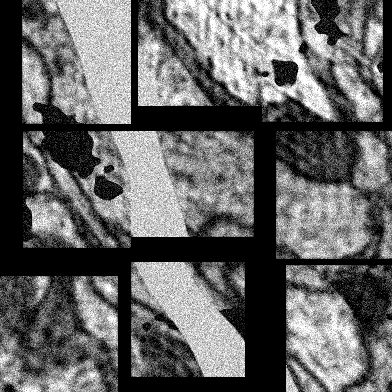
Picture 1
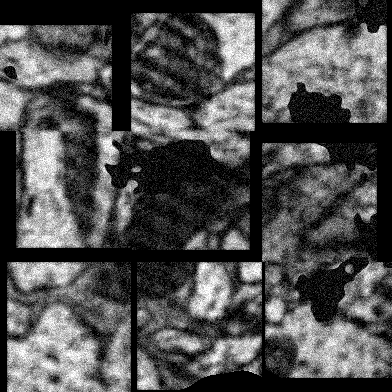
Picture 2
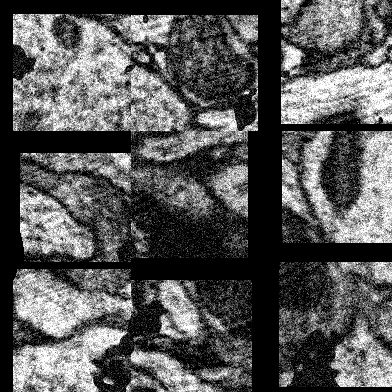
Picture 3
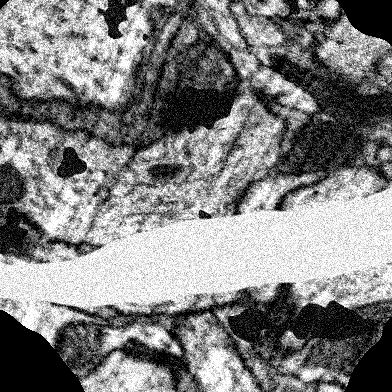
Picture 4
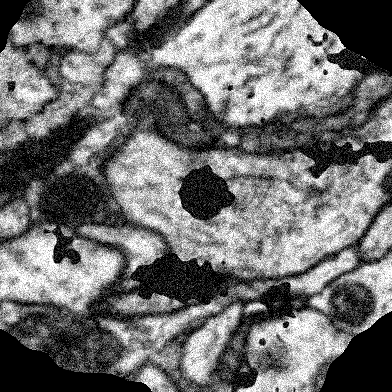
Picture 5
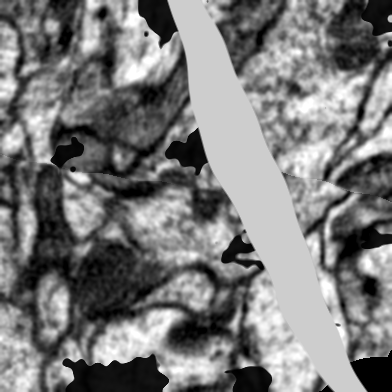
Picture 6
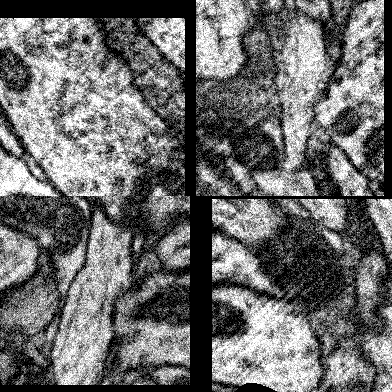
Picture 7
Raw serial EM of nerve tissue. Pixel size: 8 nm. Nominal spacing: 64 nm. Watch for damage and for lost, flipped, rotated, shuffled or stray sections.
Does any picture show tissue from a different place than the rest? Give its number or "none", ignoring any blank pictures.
none

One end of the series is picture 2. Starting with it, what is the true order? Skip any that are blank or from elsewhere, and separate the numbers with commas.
2, 3, 7, 6, 4, 5, 1

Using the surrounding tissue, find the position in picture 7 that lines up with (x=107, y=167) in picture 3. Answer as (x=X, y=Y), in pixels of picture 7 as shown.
(x=134, y=107)

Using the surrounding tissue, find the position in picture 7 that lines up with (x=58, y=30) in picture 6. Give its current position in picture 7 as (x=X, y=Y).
(x=311, y=18)

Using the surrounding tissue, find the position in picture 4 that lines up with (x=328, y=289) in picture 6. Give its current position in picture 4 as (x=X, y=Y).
(x=197, y=379)

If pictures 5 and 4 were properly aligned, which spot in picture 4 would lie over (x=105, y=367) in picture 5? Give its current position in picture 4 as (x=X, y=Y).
(x=329, y=363)

